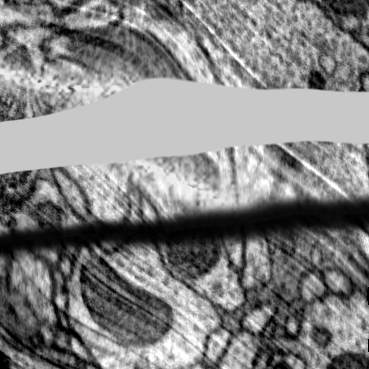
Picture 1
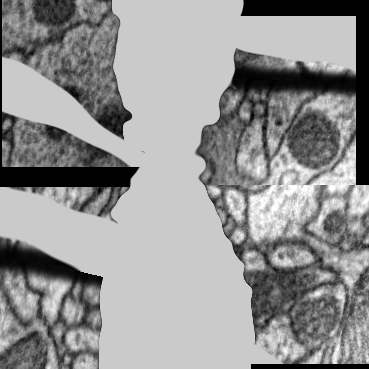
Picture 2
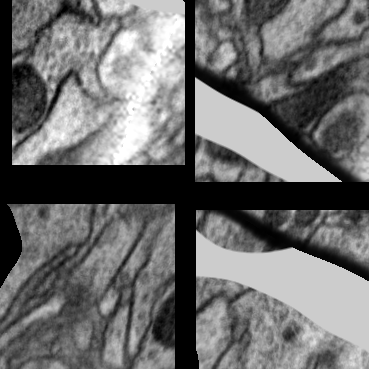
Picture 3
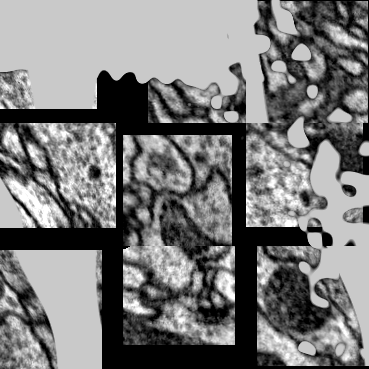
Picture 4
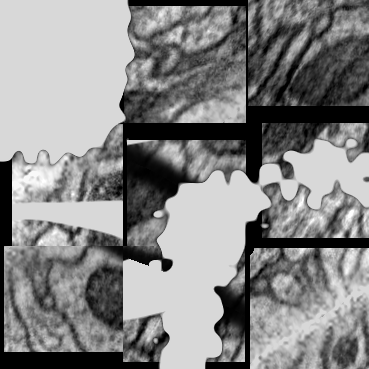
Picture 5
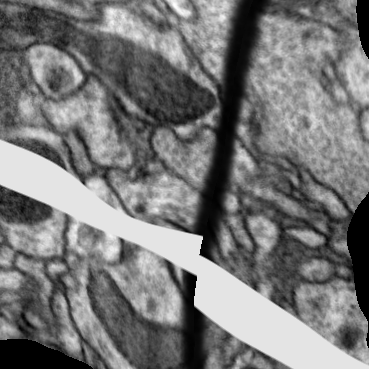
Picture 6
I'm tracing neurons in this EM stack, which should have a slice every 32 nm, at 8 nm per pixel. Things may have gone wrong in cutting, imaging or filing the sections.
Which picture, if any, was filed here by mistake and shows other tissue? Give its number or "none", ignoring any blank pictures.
none

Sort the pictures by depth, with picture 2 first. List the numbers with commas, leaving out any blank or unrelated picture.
2, 1, 3, 4, 6, 5

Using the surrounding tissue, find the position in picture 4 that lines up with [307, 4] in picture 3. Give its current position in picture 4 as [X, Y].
[157, 246]

